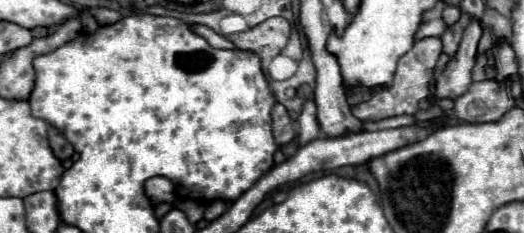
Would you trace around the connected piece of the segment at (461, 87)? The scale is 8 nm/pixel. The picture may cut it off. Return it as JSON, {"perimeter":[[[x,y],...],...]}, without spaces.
{"perimeter":[[[471,21],[463,33],[463,39],[461,39],[457,53],[447,63],[445,71],[437,77],[435,91],[431,93],[431,101],[439,101],[443,97],[457,99],[469,91],[469,85],[473,83],[471,69],[475,65],[475,53],[477,53],[479,37],[481,37],[479,21]]]}

